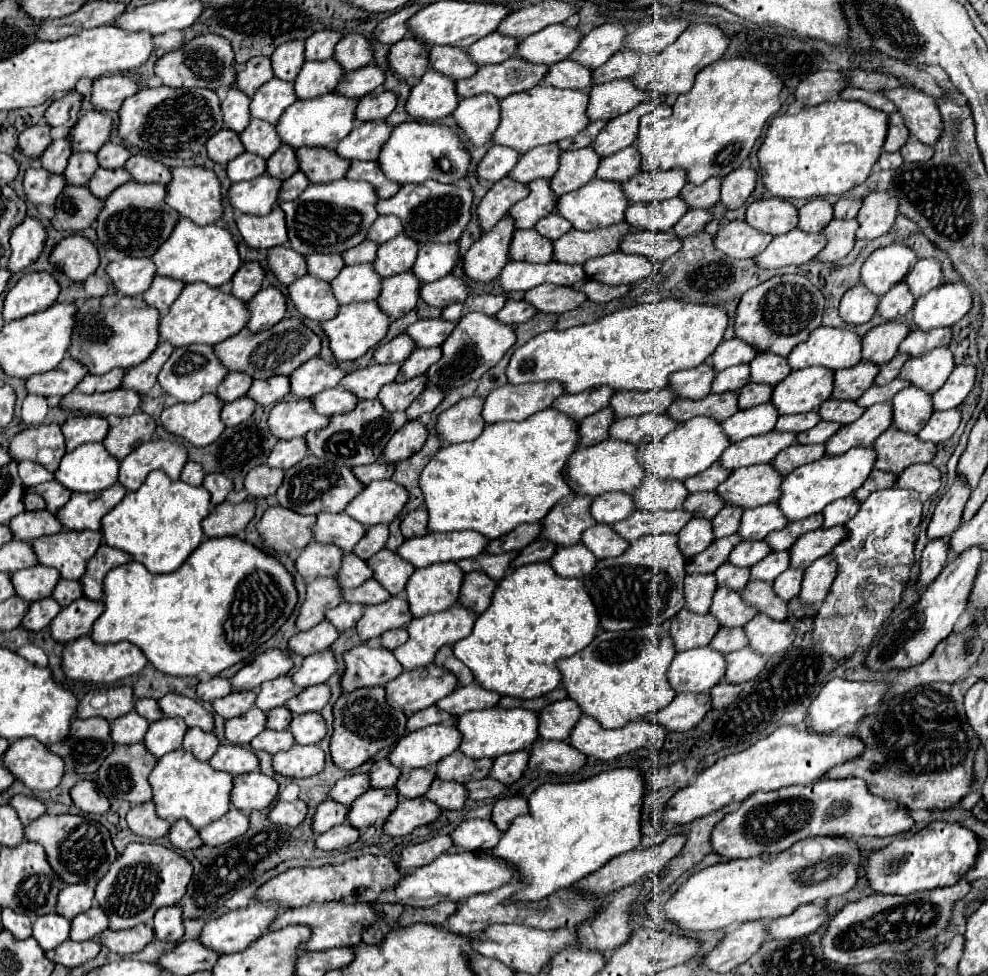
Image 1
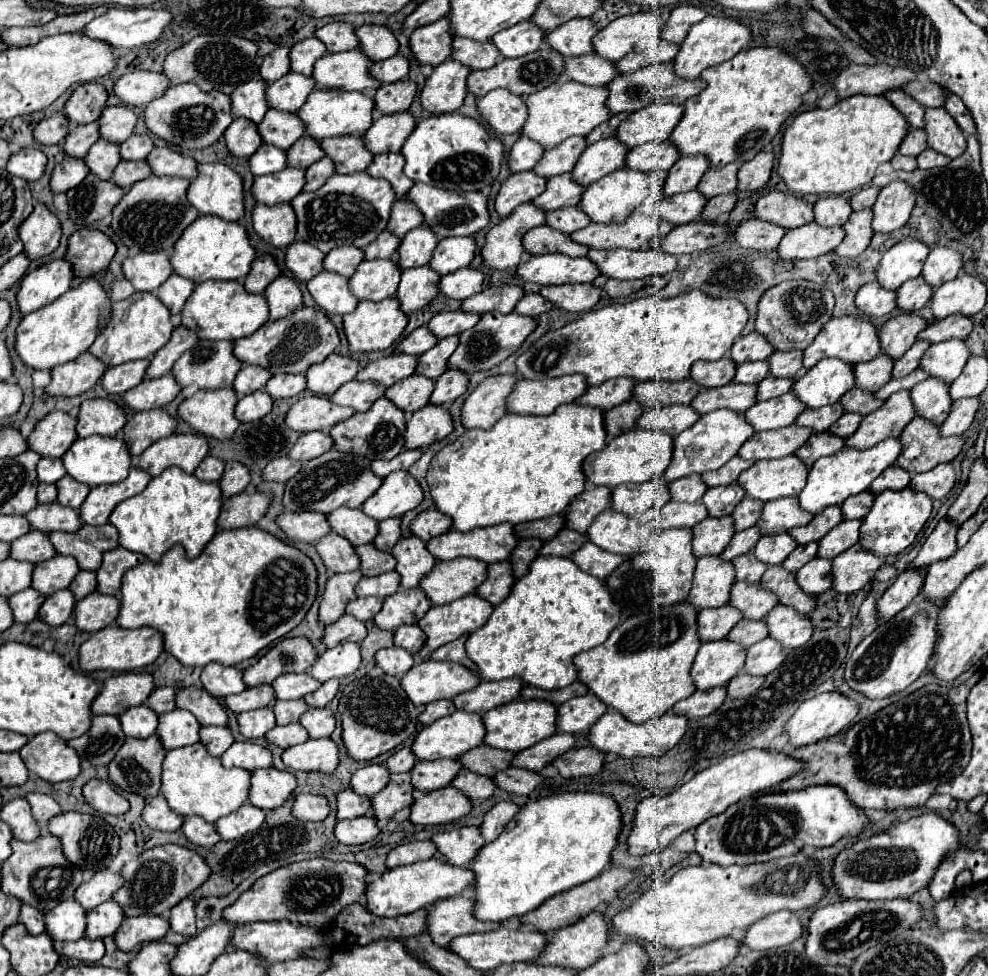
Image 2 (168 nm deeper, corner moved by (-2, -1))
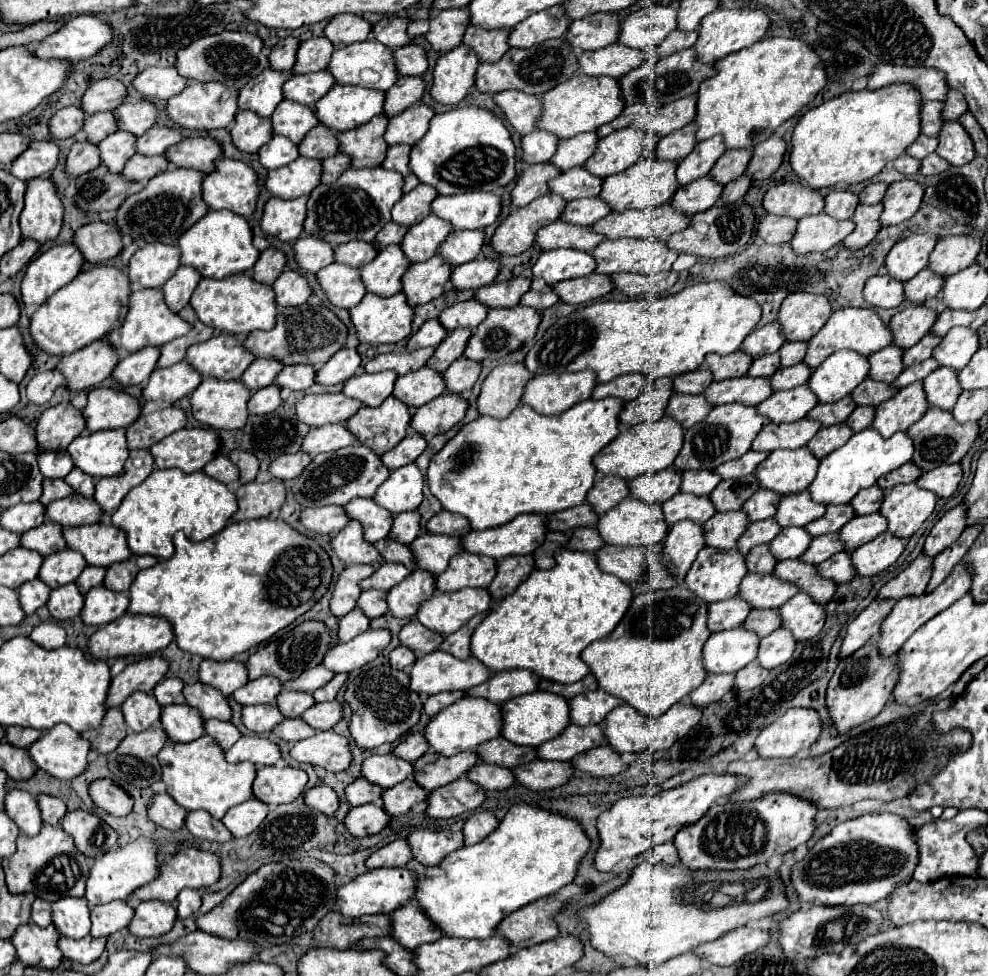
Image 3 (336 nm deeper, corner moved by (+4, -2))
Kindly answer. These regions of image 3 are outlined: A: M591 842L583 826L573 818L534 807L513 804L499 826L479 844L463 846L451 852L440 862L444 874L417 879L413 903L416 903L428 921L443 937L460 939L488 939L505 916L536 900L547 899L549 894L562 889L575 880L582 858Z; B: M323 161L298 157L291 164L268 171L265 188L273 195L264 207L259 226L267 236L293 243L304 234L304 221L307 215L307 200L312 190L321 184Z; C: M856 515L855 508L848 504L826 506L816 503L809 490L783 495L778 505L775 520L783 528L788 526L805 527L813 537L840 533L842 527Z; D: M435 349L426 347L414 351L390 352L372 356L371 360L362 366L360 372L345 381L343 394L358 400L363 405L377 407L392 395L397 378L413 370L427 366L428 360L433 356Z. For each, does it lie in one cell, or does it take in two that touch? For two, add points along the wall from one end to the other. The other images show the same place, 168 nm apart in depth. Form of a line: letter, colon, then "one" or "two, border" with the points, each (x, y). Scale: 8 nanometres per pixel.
A: one
B: two, border (308, 195), (304, 194), (290, 199), (280, 198), (276, 195), (273, 196)
C: two, border (827, 506), (822, 515), (804, 526)
D: two, border (362, 371), (376, 372), (383, 369), (391, 369), (399, 375)

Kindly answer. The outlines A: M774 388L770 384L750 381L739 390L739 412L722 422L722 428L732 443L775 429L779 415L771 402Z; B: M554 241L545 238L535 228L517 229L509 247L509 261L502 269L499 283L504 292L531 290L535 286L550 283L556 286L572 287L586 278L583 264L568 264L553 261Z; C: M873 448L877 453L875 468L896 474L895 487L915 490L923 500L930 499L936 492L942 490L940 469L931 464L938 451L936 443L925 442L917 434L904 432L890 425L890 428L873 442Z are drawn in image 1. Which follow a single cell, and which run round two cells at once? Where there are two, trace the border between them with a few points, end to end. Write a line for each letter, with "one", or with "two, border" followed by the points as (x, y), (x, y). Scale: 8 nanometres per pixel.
A: two, border (770, 401), (754, 405), (739, 410)
B: two, border (509, 259), (532, 262), (552, 261)
C: two, border (930, 463), (918, 462), (912, 464), (897, 475)

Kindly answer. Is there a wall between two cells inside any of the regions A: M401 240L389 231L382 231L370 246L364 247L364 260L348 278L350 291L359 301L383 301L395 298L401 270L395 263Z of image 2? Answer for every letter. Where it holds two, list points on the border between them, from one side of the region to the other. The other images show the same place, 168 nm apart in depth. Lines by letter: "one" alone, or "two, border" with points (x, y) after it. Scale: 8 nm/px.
A: two, border (393, 259), (373, 258), (364, 260)

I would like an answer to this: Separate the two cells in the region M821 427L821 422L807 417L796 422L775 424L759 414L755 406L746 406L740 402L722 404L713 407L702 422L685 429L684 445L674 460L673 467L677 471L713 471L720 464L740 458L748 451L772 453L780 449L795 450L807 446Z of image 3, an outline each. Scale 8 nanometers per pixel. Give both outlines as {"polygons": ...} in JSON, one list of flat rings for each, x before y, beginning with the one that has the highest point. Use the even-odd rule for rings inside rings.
{"polygons":[[[740,402,713,407,702,422,685,429,684,445,674,460,673,467,677,471,713,471,720,467,720,464,740,458,751,451,756,436,770,421,766,416,759,414,755,406,746,406]],[[807,417,796,422,780,424,770,421,756,436,751,451,772,453,774,450,795,450,807,446,808,441,816,435,821,427,821,422]]]}

